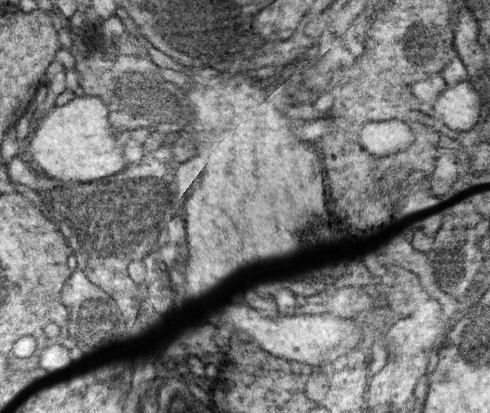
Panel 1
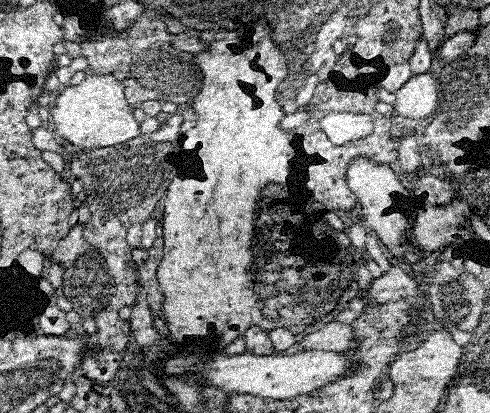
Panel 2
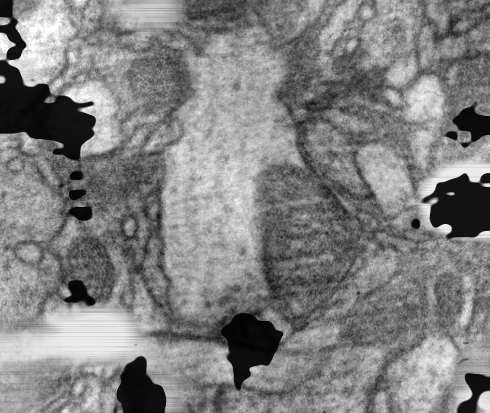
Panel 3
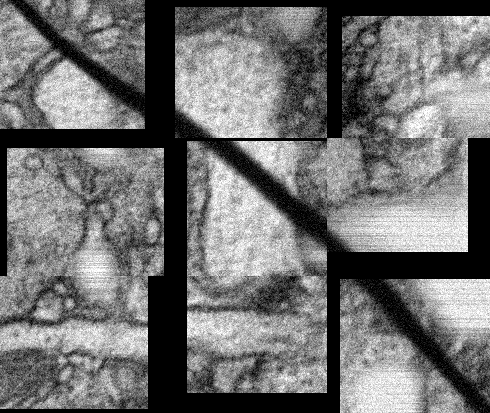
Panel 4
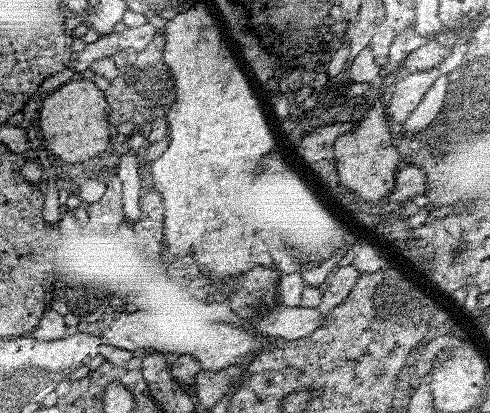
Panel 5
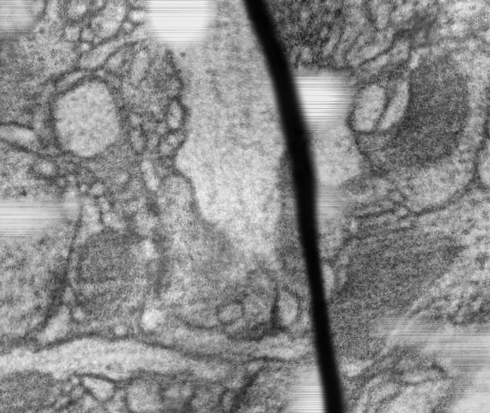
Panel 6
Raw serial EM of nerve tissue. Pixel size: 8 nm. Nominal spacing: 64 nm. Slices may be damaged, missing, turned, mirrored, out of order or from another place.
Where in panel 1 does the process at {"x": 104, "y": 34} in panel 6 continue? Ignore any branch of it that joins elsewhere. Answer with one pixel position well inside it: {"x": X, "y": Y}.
{"x": 103, "y": 0}

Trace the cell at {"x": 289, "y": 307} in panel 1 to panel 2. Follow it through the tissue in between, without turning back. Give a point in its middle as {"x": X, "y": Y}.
{"x": 281, "y": 339}

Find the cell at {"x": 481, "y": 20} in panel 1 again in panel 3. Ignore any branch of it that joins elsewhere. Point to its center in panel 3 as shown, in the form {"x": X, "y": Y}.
{"x": 469, "y": 20}

